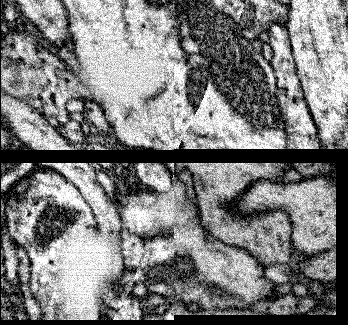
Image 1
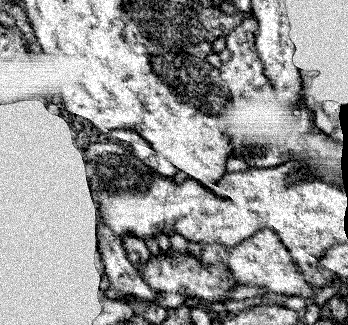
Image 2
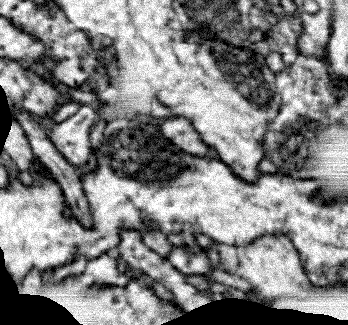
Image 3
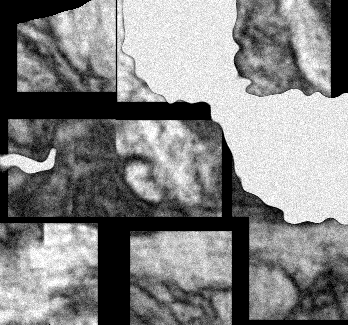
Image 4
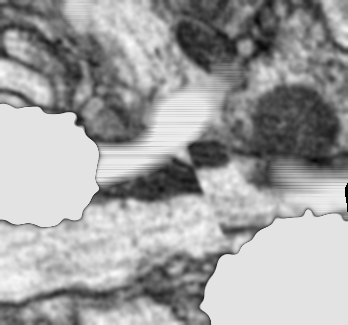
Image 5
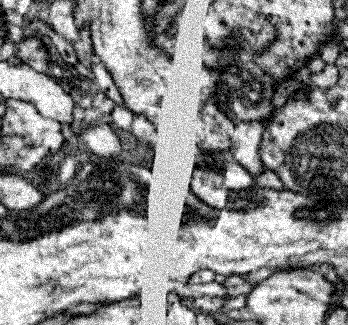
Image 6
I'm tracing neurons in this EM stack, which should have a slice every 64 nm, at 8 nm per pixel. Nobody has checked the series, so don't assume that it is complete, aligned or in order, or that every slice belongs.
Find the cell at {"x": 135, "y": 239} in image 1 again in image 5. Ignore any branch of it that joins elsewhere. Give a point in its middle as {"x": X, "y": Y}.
{"x": 175, "y": 269}

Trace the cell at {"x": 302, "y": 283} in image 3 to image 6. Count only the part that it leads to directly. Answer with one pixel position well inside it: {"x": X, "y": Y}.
{"x": 293, "y": 303}

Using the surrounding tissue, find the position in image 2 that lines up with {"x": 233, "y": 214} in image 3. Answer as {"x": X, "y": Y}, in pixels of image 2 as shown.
{"x": 215, "y": 223}

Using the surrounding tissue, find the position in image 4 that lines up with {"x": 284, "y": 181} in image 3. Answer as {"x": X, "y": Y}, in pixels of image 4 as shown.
{"x": 236, "y": 207}

